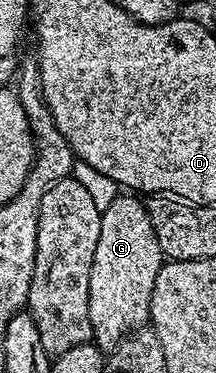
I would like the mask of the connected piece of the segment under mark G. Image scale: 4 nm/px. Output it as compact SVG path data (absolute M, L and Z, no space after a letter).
M120 195L109 203L109 207L101 212L101 235L97 235L97 251L93 251L93 268L89 270L89 323L94 344L104 351L110 351L118 347L130 333L136 329L142 329L151 319L151 296L153 295L153 283L157 283L157 271L165 264L165 255L157 243L157 235L153 231L153 223L147 214L146 204L138 196Z

